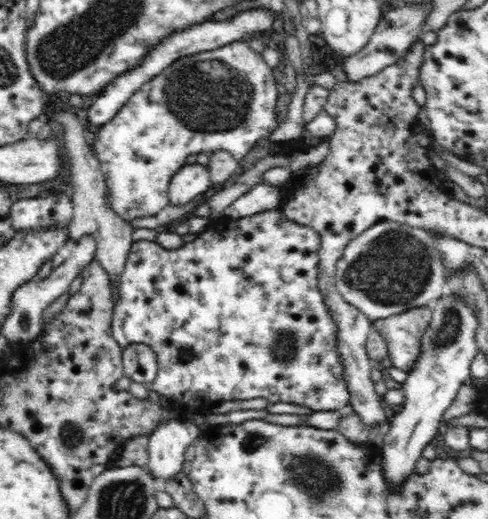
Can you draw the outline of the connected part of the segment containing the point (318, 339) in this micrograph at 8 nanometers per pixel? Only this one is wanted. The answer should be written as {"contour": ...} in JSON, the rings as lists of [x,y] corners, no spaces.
{"contour":[[[266,210],[238,219],[226,216],[211,221],[206,231],[197,235],[192,242],[186,242],[181,248],[166,249],[156,241],[139,240],[133,242],[128,257],[119,275],[117,300],[113,309],[113,338],[124,350],[128,345],[142,343],[155,351],[158,364],[158,374],[150,389],[158,396],[164,396],[170,402],[168,407],[174,409],[174,404],[184,407],[192,414],[207,412],[214,405],[223,401],[248,401],[263,397],[270,404],[289,403],[318,411],[344,411],[349,409],[350,393],[340,356],[336,347],[337,327],[327,312],[327,307],[319,288],[318,262],[321,239],[316,229],[309,225],[300,225],[290,221],[280,210]]]}

